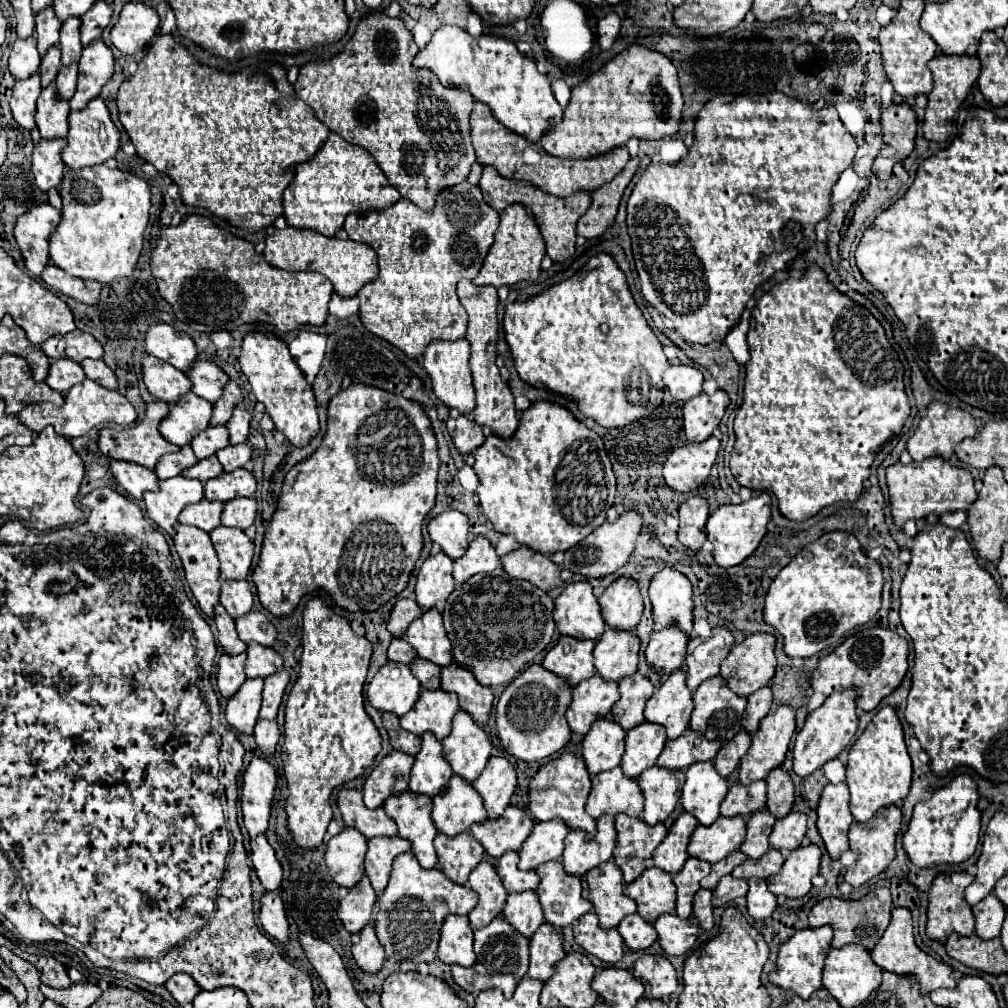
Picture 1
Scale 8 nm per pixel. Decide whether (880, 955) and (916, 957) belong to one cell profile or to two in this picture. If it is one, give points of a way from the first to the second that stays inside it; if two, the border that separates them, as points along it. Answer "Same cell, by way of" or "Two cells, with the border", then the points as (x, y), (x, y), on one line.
Same cell, by way of (896, 950)

